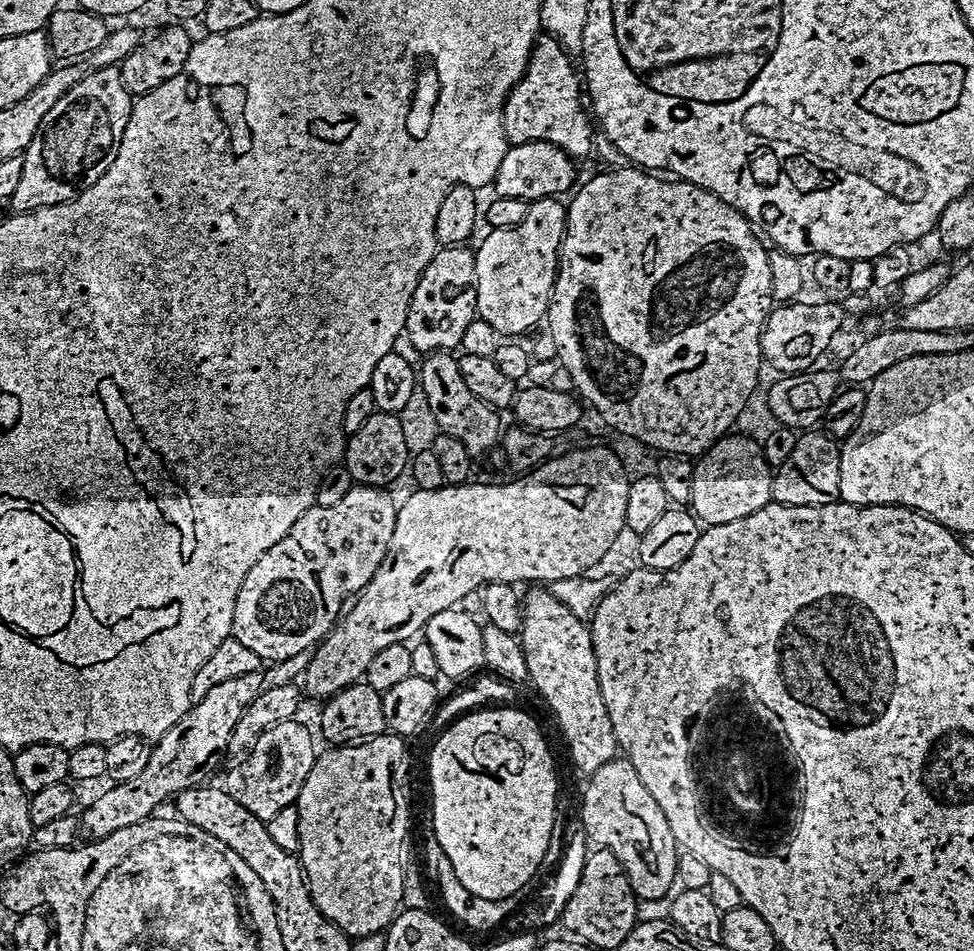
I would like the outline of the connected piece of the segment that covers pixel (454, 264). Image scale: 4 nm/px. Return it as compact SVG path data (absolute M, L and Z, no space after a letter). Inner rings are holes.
M447 245L427 264L407 307L406 340L420 354L453 351L463 340L464 332L473 322L477 304L477 264L475 251L465 245Z

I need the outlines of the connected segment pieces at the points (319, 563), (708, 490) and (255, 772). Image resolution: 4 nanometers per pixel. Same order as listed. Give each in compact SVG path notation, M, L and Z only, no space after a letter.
M356 484L334 506L313 506L290 526L282 542L274 542L242 582L238 598L234 602L232 635L242 646L254 650L261 661L292 660L316 645L336 627L350 598L355 597L374 578L380 569L382 558L388 553L388 543L394 534L394 522L398 504L380 486Z
M739 434L722 436L695 461L691 511L697 520L708 526L734 522L746 518L746 514L761 512L772 500L773 475L763 447L752 437Z
M299 719L287 720L262 734L237 768L228 772L226 787L234 802L242 802L250 814L265 822L272 820L278 810L293 807L314 766L318 747L312 741L312 732Z

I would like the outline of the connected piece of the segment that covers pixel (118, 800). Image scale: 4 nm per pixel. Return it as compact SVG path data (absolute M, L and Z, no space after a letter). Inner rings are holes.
M260 672L246 674L242 678L230 678L230 682L222 682L219 686L214 686L206 694L206 698L195 701L189 708L186 715L166 734L162 734L160 739L152 744L150 762L146 762L142 774L138 778L128 780L124 784L113 783L112 788L108 788L82 816L82 828L89 832L89 837L99 838L114 834L114 830L126 830L126 826L134 826L138 822L149 819L152 812L159 804L164 804L175 798L179 792L187 788L195 788L203 785L204 780L212 771L216 764L212 759L221 752L227 753L230 734L234 726L238 726L238 718L258 698L262 691L262 678Z

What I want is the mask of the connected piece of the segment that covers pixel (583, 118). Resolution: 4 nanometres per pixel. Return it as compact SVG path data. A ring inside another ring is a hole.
M544 34L537 39L522 78L510 90L504 103L504 133L509 145L550 142L573 158L593 155L593 121L582 99L582 80L572 60L570 53L554 37Z

